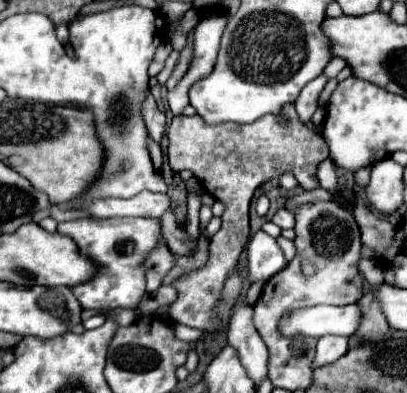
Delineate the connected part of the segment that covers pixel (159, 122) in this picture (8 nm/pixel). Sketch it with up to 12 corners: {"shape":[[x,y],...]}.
{"shape":[[151,92],[143,102],[149,136],[159,144],[166,116],[157,108]]}

